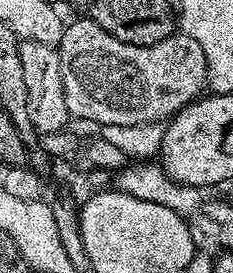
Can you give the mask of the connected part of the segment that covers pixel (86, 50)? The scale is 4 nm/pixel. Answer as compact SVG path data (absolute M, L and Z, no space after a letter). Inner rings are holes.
M80 16L77 22L69 21L58 43L62 88L66 92L66 108L73 119L85 118L97 122L100 128L110 124L129 126L147 122L164 122L177 114L187 102L201 97L208 80L208 65L202 48L193 38L183 32L171 34L158 44L139 46L126 44L118 36L110 36L106 28L98 28L91 16Z

